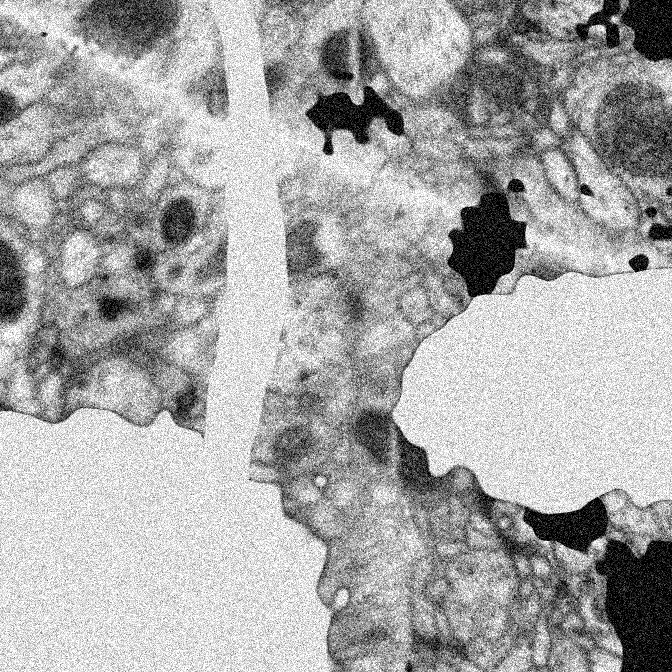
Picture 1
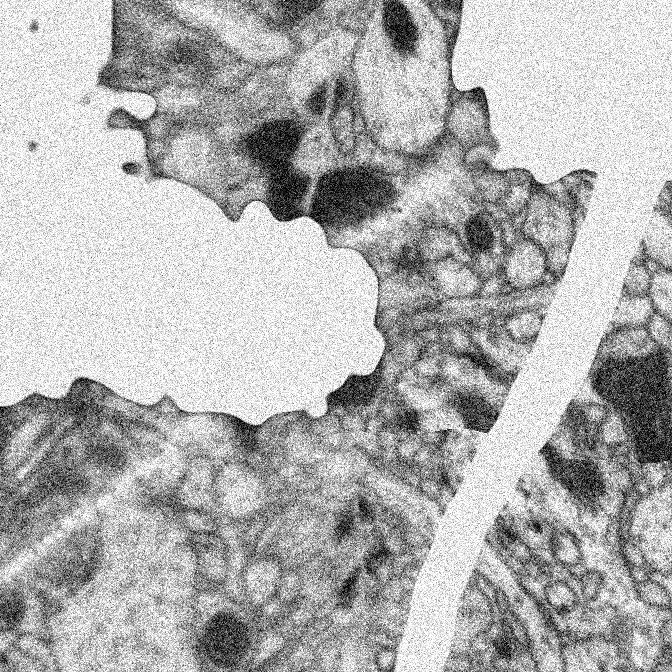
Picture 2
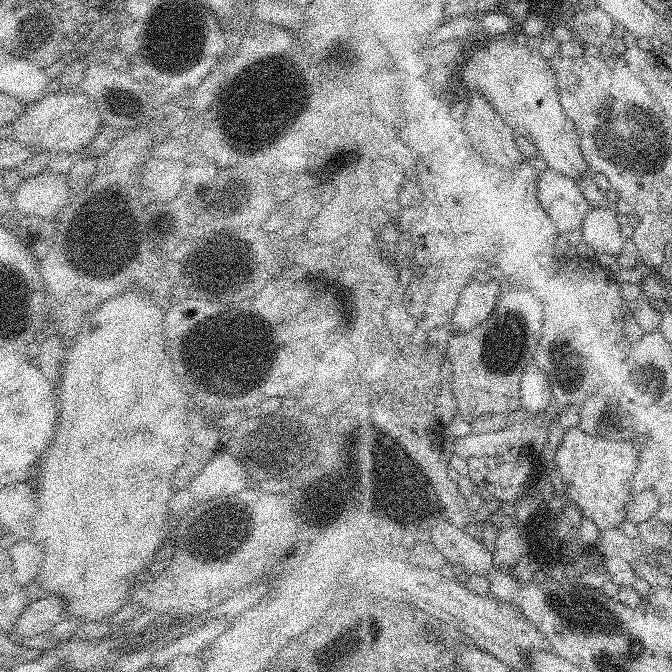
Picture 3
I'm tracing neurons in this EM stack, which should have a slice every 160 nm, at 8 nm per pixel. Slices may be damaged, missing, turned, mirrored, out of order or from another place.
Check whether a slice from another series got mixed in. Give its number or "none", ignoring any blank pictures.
none

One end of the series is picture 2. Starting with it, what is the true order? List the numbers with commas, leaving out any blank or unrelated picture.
2, 1, 3

